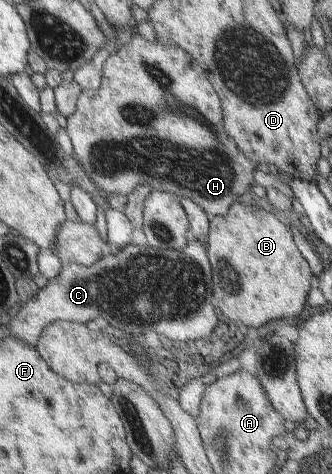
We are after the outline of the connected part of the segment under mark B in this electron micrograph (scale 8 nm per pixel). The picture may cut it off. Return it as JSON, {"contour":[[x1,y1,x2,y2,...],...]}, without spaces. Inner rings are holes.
{"contour":[[236,201,226,214,210,221,206,234,214,306,231,324,257,328,267,321,296,317,310,289,310,269,294,245,290,230,273,213,246,209]]}

